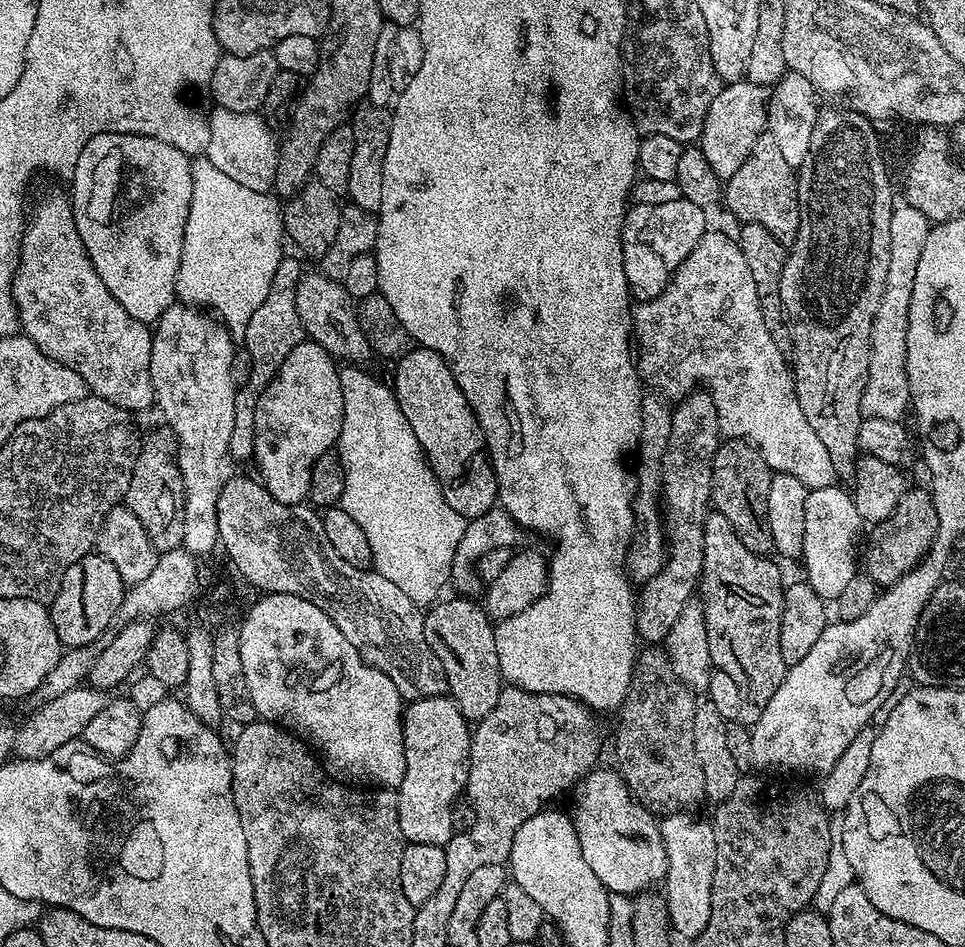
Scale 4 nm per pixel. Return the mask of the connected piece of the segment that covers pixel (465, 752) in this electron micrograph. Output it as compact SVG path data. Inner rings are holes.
M451 695L427 696L421 700L413 700L403 709L404 718L404 753L406 754L406 774L402 774L402 782L396 792L398 798L398 822L402 826L402 834L405 841L409 844L425 844L426 846L444 846L451 842L453 838L452 823L450 814L456 801L465 795L468 787L468 767L470 766L470 742L472 733L469 721L465 720L464 715L458 710L458 706L453 702Z

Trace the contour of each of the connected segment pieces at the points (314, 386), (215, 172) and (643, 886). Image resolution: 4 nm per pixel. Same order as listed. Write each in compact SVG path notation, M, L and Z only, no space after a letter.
M301 342L262 390L254 410L252 455L264 489L278 502L298 504L307 497L314 462L339 441L342 386L337 361L322 346Z
M201 154L192 160L190 214L186 218L182 258L176 279L179 303L211 310L233 337L243 337L250 314L254 314L254 310L266 302L266 294L270 294L278 262L282 262L286 255L284 244L286 248L282 204L271 191L250 190L250 186L234 182L234 178L222 174L222 170L218 170L218 166L214 166L207 155Z
M615 767L593 768L576 781L571 796L570 815L578 834L578 846L582 846L582 858L586 858L590 870L598 874L598 882L609 893L632 898L667 881L666 846L657 817L637 802Z

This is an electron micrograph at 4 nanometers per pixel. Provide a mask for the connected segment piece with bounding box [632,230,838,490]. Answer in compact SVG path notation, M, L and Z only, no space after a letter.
M715 230L704 232L698 246L694 246L694 250L690 250L686 262L682 262L682 266L678 266L678 270L672 273L668 288L662 290L662 294L658 294L658 298L639 301L632 308L632 331L635 343L638 345L640 379L647 387L648 384L652 387L649 389L653 393L676 402L687 396L697 386L703 386L708 395L712 397L716 407L716 421L720 427L721 437L748 441L760 451L762 458L766 458L766 466L772 469L773 473L791 474L793 478L798 478L798 482L802 482L810 490L831 488L837 483L838 477L834 470L834 462L830 462L830 454L826 454L826 446L822 446L818 434L814 434L814 426L810 426L810 422L806 422L806 414L802 414L802 406L798 406L796 381L792 378L789 361L786 359L785 353L784 356L780 353L781 345L778 341L770 338L770 330L766 330L766 318L762 318L762 306L758 302L758 290L754 286L754 278L750 274L750 265L746 263L746 258L742 258L742 250L733 237L731 240L726 233L715 232Z

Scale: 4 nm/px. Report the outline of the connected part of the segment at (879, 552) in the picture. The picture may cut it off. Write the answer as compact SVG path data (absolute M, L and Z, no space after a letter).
M909 487L907 492L902 494L902 498L898 498L898 506L894 510L894 514L890 514L890 518L886 518L881 524L871 525L869 534L866 536L866 544L868 540L868 549L862 552L862 568L868 573L871 580L877 586L887 586L893 584L898 578L902 578L904 572L910 571L915 564L920 563L924 559L928 548L932 545L932 540L936 536L938 530L938 514L934 510L934 502L932 501L932 493L927 487L916 488Z

